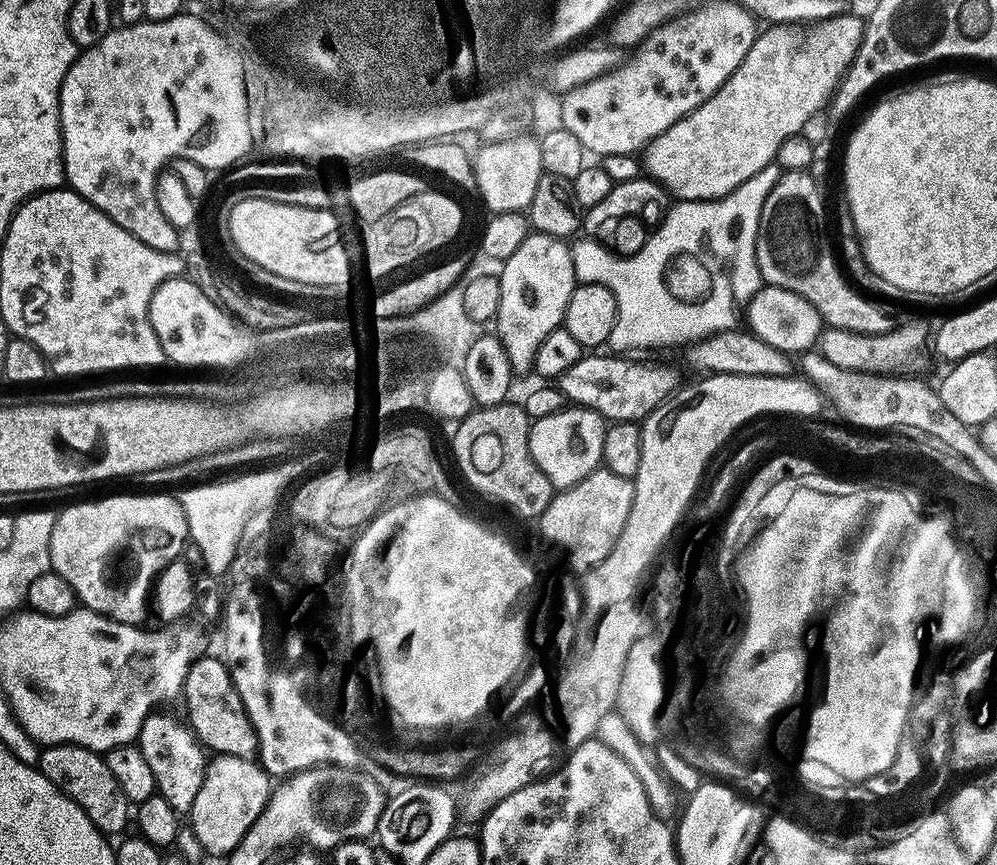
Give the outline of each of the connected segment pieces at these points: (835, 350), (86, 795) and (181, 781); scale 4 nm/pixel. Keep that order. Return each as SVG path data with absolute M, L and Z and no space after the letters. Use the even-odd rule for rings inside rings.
M908 320L905 324L897 323L888 332L882 334L862 334L861 332L851 332L841 328L825 327L820 333L818 349L827 362L832 362L835 366L846 371L869 372L877 374L890 374L900 372L902 368L916 368L924 360L924 355L930 352L930 328L920 320Z
M49 744L41 751L38 765L40 773L66 798L73 800L81 810L90 818L92 825L109 838L115 838L121 831L127 829L130 821L130 805L127 798L122 794L122 786L110 774L110 766L106 766L101 753L90 750L86 746L77 744Z
M156 710L142 722L139 745L142 755L154 773L156 791L177 814L191 813L194 798L198 798L198 790L202 790L204 772L208 768L209 757L206 749L196 737L196 733L183 719L176 716L167 716L167 711Z

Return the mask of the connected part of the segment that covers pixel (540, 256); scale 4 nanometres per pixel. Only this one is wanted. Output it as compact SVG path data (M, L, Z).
M532 232L525 235L524 241L518 246L518 250L505 260L505 269L500 277L501 298L494 317L495 335L499 336L502 346L506 346L506 358L510 358L510 366L513 373L533 371L538 346L546 339L555 328L561 327L566 314L566 302L570 302L570 294L574 294L577 286L576 271L574 270L574 258L568 240L559 240L550 234Z

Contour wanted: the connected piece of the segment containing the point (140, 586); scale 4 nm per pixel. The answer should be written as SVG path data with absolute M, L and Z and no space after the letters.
M104 496L101 500L88 500L85 504L72 504L69 508L59 509L54 528L50 534L50 562L51 571L62 574L70 586L74 586L79 603L85 608L94 610L103 616L111 616L112 619L123 624L143 625L144 615L150 612L150 589L155 585L160 575L174 561L181 559L182 551L189 543L188 523L184 517L184 511L180 506L180 501L173 496Z

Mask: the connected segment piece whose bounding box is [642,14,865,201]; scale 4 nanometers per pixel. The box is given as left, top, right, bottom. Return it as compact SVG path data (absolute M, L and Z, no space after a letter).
M841 14L811 26L773 23L765 27L765 32L763 29L750 46L746 58L742 58L738 70L726 78L723 86L706 98L702 106L674 122L670 130L648 144L642 153L643 171L663 185L677 201L719 200L742 186L746 178L754 178L758 170L775 161L778 146L782 146L786 138L799 136L805 131L804 123L819 108L821 111L836 91L863 38L865 21L850 15Z

